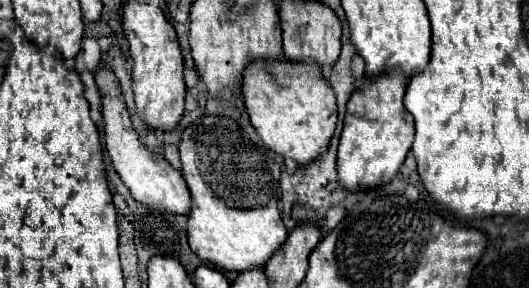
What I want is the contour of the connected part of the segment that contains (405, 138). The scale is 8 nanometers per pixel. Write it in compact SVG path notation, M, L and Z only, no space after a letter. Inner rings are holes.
M387 75L379 83L367 83L347 103L345 125L337 153L339 181L347 191L363 191L389 183L401 169L413 143L413 117L403 105L407 81L403 75Z

